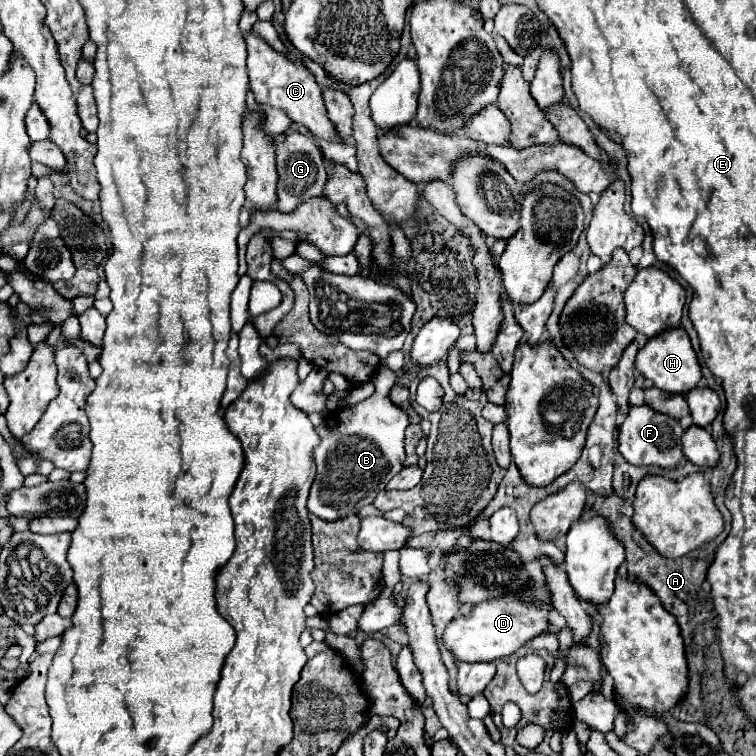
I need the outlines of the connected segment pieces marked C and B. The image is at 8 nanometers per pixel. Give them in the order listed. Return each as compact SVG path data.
M250 32L246 36L248 46L248 74L250 74L250 88L258 104L266 104L272 108L280 108L288 114L294 124L304 126L312 138L316 140L338 140L338 132L334 132L334 124L330 124L328 112L324 108L322 90L316 84L314 76L306 72L306 66L296 66L290 58L272 50L260 36Z
M380 368L374 376L374 394L364 402L328 412L324 424L316 428L322 442L312 450L316 462L316 480L310 488L308 510L310 514L334 522L348 514L358 514L366 504L372 504L376 494L386 488L390 478L402 470L404 452L404 430L410 424L408 416L390 400L390 390L408 374L406 368L394 372Z

